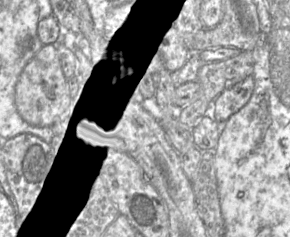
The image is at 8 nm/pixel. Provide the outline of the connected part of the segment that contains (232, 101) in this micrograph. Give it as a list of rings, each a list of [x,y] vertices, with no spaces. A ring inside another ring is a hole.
[[[253,75],[243,81],[225,89],[214,100],[208,111],[208,116],[219,123],[225,123],[230,116],[239,111],[250,99],[254,89]]]

